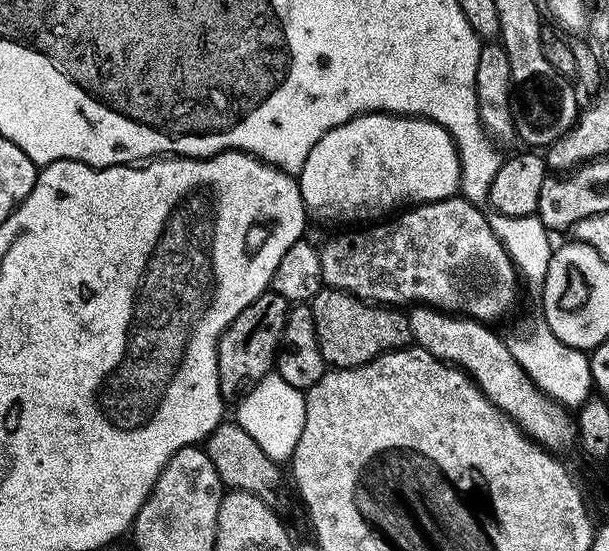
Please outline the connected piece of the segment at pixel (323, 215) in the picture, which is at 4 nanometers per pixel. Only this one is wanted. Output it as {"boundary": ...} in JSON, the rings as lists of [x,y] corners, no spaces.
{"boundary":[[[382,112],[360,113],[342,126],[329,130],[314,144],[314,149],[310,150],[303,163],[303,170],[298,173],[298,183],[304,205],[311,215],[313,213],[322,220],[366,222],[405,206],[429,204],[457,195],[460,187],[459,161],[460,153],[452,135],[432,120]]]}

